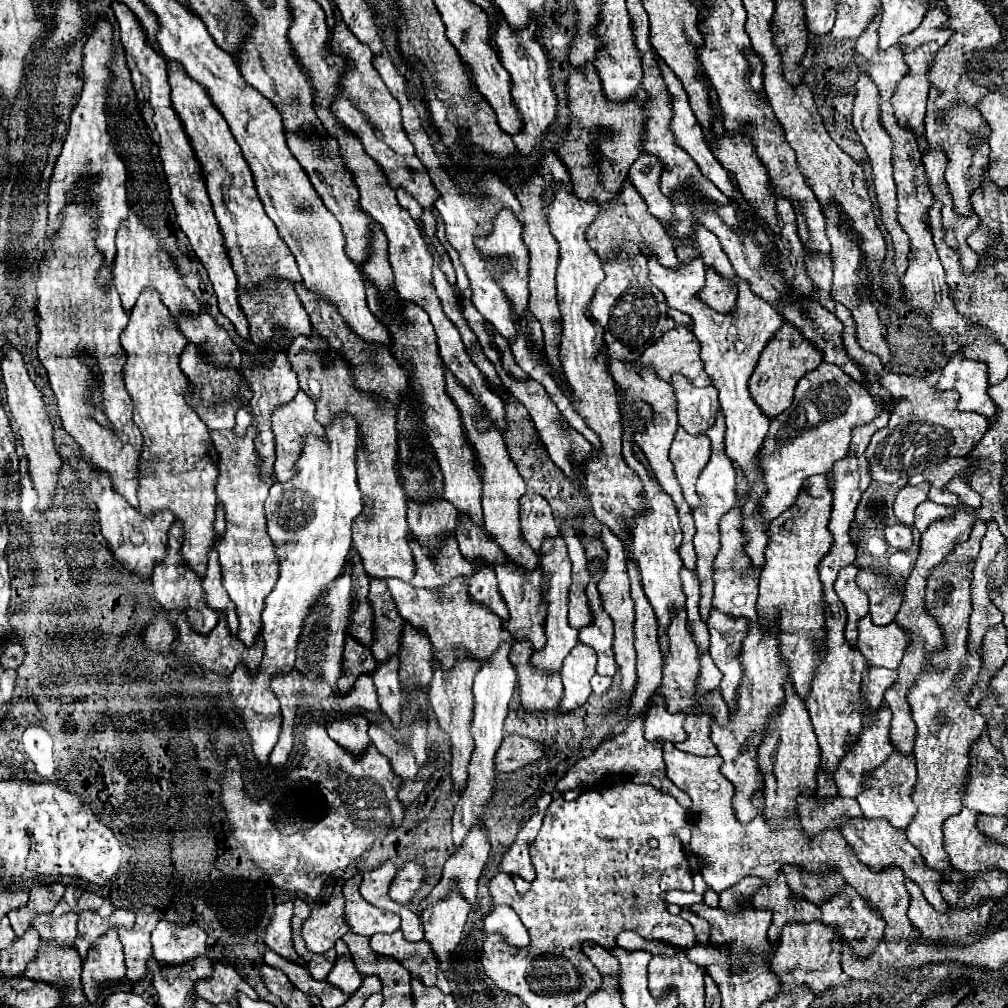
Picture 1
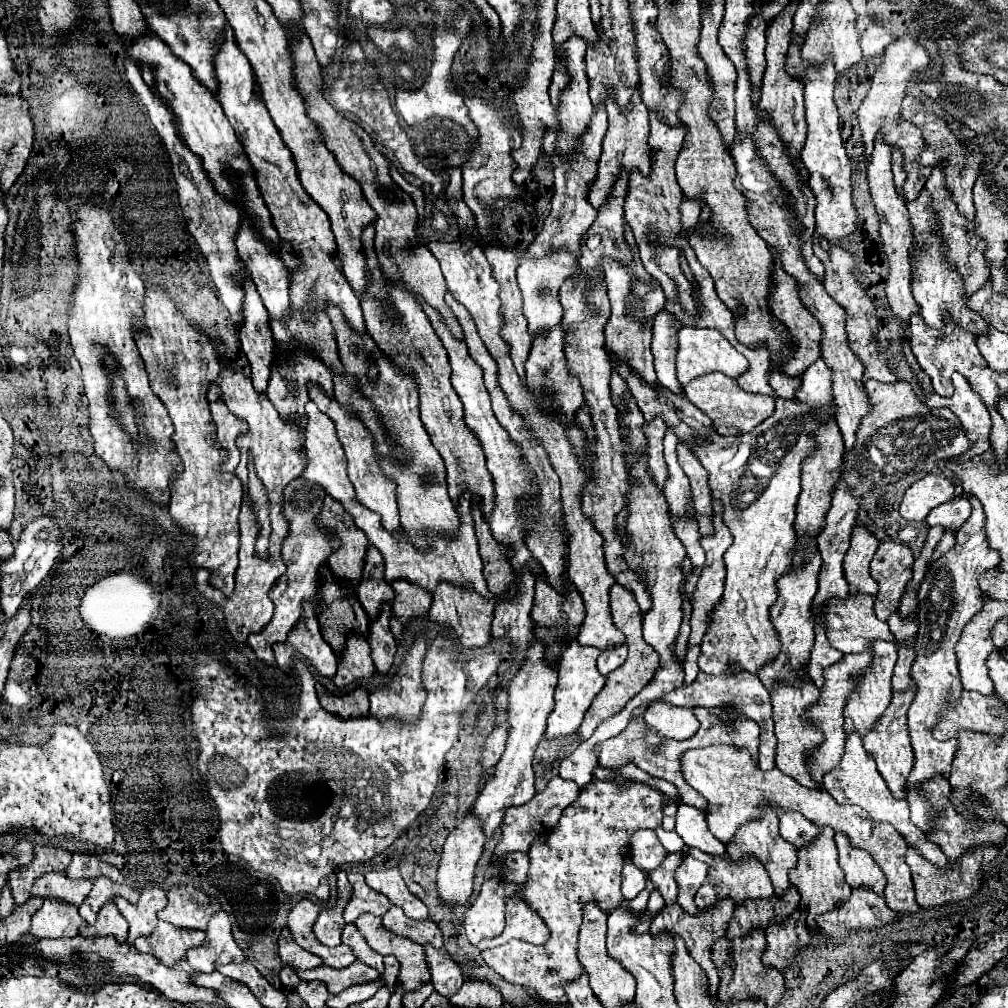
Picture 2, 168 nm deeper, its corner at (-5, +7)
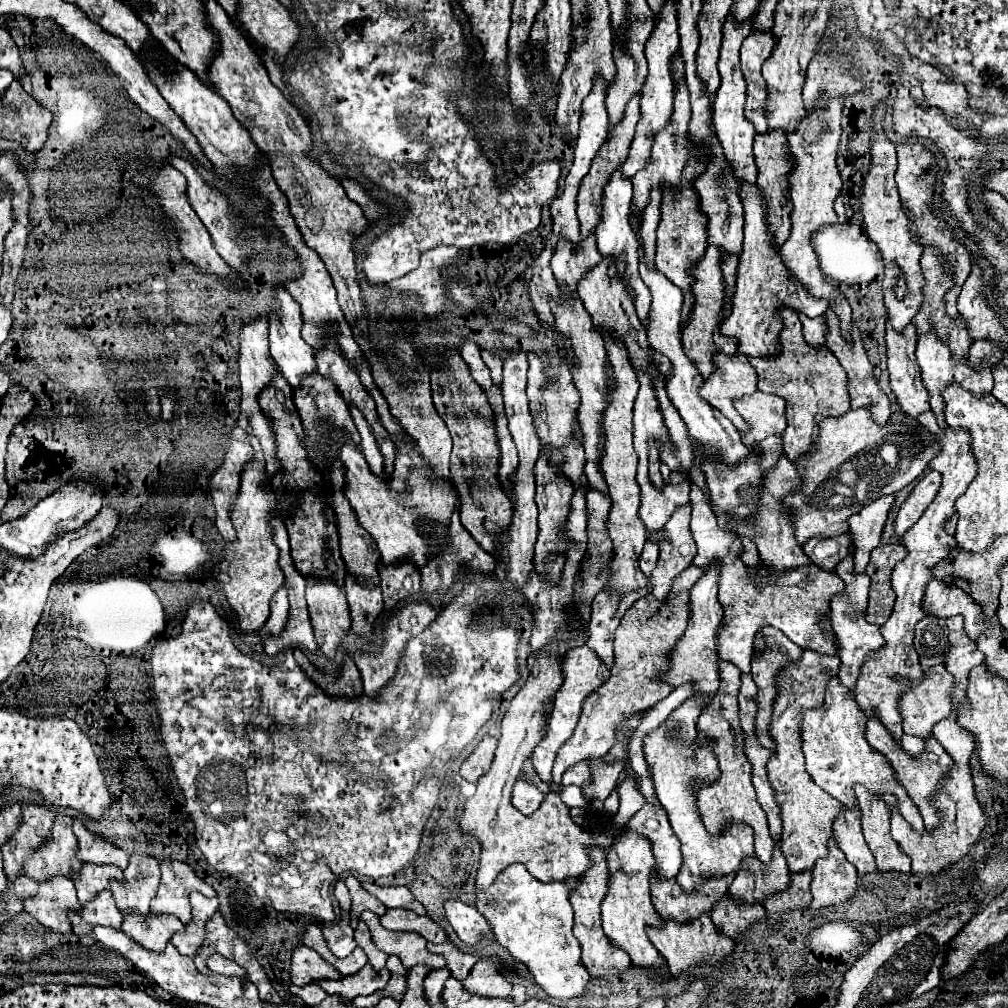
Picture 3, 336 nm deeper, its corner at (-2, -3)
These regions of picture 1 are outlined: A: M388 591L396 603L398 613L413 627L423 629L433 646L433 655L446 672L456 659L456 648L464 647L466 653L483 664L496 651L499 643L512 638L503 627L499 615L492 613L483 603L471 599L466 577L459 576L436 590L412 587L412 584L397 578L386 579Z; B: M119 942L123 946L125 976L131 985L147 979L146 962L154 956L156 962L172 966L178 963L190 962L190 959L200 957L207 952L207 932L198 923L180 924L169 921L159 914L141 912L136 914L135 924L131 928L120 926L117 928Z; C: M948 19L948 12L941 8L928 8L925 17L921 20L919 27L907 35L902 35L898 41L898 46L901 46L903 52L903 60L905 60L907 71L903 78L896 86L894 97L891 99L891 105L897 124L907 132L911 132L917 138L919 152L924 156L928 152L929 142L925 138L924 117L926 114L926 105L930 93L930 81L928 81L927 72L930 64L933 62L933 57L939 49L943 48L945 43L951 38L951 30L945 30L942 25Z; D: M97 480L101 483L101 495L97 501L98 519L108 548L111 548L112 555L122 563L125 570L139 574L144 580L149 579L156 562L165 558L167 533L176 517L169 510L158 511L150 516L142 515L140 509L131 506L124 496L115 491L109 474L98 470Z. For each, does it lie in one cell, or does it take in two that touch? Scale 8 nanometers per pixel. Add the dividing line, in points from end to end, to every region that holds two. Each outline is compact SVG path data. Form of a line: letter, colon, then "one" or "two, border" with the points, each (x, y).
A: one
B: two, border (161, 917), (150, 935), (151, 949), (154, 955)
C: one
D: one

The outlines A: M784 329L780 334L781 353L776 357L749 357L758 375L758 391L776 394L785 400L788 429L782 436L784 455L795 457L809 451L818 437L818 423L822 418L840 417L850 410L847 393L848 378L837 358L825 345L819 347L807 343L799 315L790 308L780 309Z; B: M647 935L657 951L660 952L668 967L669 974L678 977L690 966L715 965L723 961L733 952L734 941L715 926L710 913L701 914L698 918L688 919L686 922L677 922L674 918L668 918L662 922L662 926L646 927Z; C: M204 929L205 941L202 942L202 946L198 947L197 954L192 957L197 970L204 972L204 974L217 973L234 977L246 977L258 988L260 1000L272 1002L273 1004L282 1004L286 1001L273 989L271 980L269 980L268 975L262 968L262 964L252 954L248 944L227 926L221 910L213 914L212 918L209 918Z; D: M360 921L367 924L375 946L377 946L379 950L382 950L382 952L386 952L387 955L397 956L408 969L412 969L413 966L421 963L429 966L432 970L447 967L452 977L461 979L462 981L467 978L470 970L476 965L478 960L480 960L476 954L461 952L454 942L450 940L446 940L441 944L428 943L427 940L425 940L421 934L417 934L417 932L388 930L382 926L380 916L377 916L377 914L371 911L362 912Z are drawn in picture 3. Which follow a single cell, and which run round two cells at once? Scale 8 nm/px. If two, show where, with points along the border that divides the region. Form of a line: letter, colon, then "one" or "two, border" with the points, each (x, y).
A: one
B: one
C: two, border (210, 972), (205, 962), (208, 956), (216, 950), (236, 961), (243, 968), (246, 976)
D: two, border (428, 943), (427, 947), (430, 950), (439, 953), (444, 958), (446, 966)

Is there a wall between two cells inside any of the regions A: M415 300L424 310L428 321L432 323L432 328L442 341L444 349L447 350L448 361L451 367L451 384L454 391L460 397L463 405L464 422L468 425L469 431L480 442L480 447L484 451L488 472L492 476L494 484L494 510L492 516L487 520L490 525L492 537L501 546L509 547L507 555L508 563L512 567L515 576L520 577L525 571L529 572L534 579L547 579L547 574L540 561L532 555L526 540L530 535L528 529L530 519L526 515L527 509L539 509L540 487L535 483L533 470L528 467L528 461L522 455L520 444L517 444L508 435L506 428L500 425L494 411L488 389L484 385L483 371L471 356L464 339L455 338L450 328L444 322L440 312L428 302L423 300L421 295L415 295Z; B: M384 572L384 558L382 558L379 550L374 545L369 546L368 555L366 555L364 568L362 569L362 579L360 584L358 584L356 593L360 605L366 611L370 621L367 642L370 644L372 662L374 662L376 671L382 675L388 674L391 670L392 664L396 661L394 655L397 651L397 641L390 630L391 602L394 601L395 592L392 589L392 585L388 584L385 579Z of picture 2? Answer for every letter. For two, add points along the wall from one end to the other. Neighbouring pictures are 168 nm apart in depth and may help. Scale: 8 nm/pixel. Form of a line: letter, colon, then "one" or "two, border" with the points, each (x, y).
A: one
B: two, border (390, 603), (387, 602), (381, 608), (375, 620), (370, 621)

